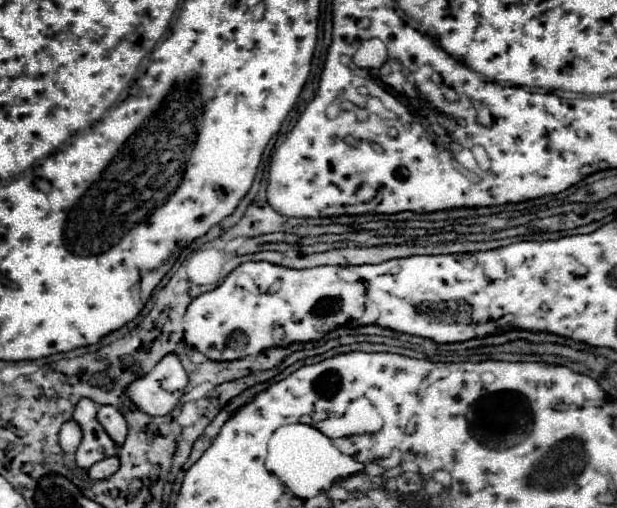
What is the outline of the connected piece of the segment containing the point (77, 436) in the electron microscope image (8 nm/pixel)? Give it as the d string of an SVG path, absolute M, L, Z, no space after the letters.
M68 421L60 429L60 445L66 453L74 453L82 441L82 429L78 427L76 421Z

